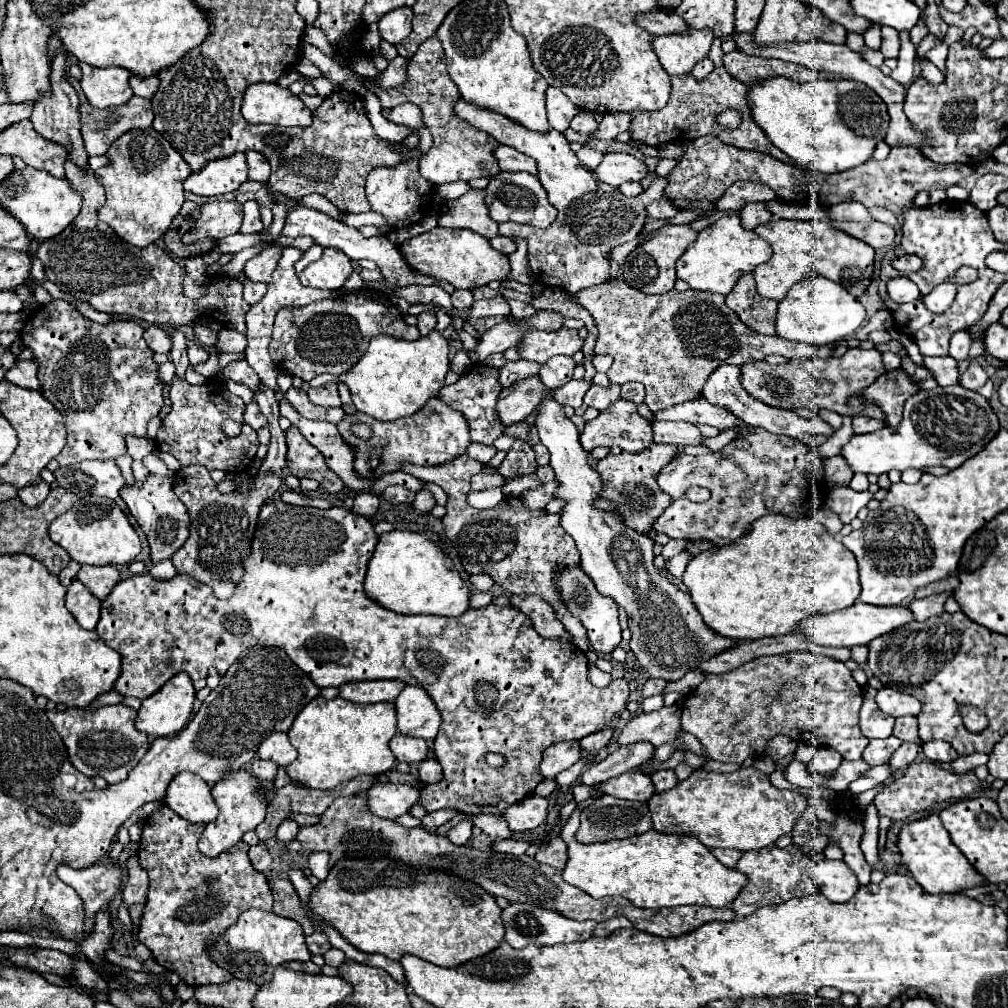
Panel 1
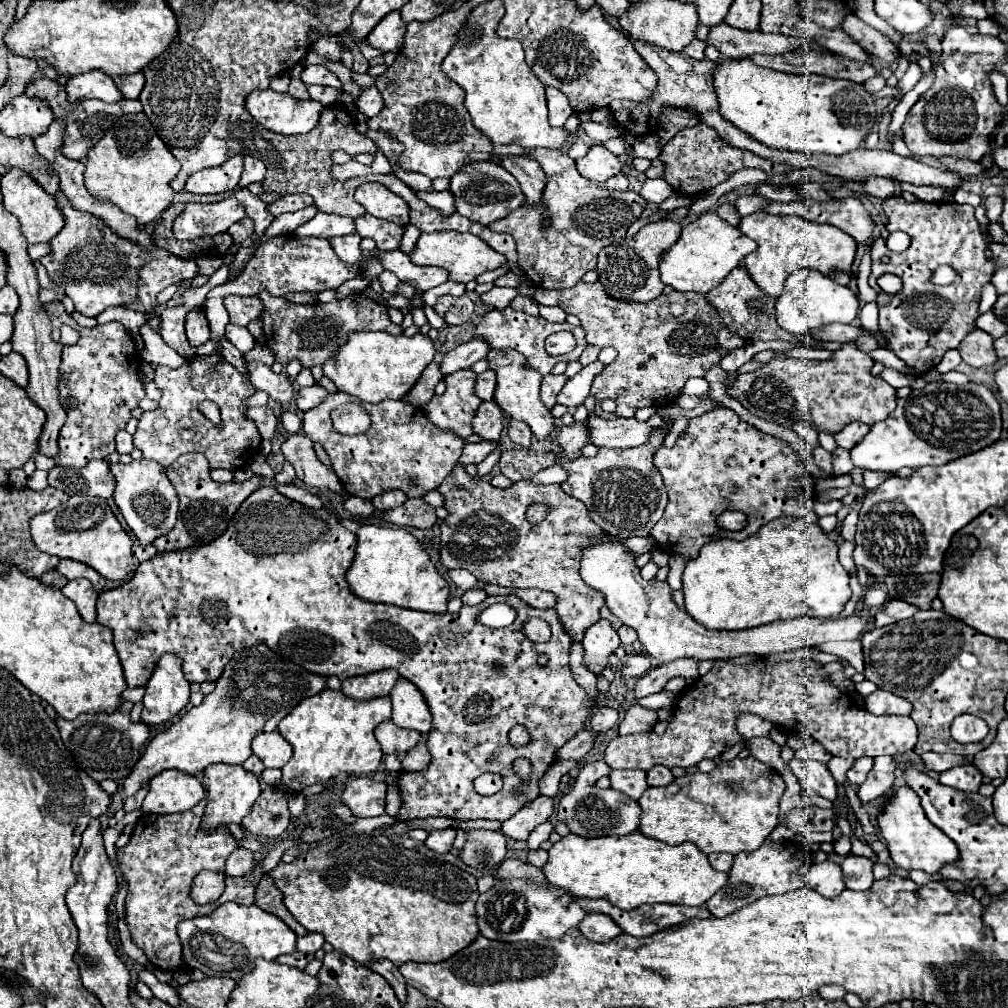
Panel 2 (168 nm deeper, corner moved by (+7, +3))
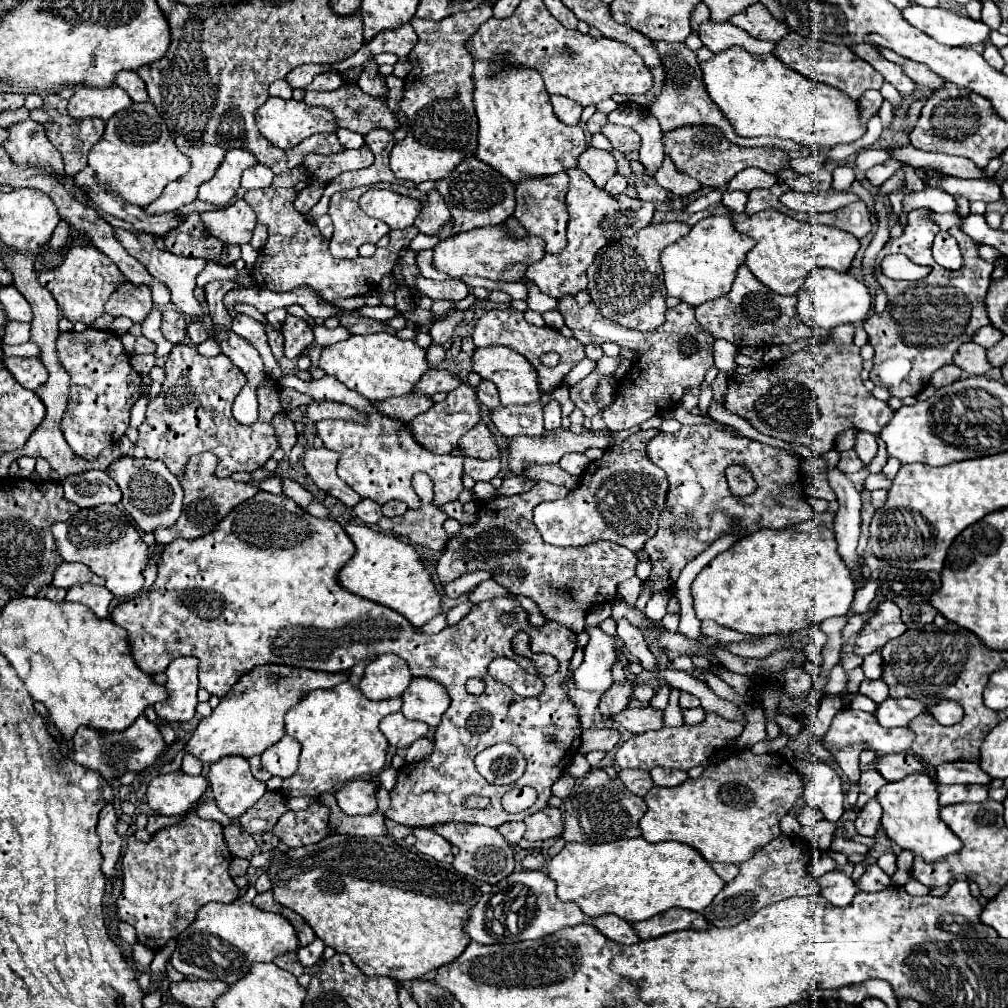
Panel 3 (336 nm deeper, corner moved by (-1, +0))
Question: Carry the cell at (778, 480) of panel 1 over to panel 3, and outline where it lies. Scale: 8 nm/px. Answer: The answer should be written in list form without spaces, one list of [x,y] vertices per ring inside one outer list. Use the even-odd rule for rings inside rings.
[[[699,424],[699,426],[683,426],[675,434],[659,432],[647,444],[647,456],[653,460],[653,464],[657,464],[659,468],[665,470],[667,480],[669,480],[667,502],[659,516],[657,532],[651,540],[647,540],[647,546],[643,546],[643,550],[647,552],[649,562],[651,562],[651,574],[647,578],[647,582],[651,582],[649,584],[651,594],[659,594],[659,592],[671,588],[677,582],[681,570],[723,534],[737,532],[737,530],[751,534],[759,528],[787,528],[787,526],[815,518],[809,502],[801,498],[803,480],[799,474],[799,460],[793,458],[791,454],[787,454],[785,450],[749,440],[733,428],[719,430],[719,428],[713,428],[707,424]],[[731,464],[741,464],[753,472],[753,480],[757,482],[757,490],[753,494],[743,496],[743,498],[731,494],[727,480],[725,480],[725,468]]]

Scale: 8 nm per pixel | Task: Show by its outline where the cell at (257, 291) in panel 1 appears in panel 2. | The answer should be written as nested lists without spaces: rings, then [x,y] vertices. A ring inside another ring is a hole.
[[[267,291],[257,295],[263,301],[263,313],[259,319],[263,321],[263,337],[269,349],[275,353],[275,361],[287,365],[289,361],[301,361],[303,369],[313,369],[315,365],[323,365],[329,357],[337,353],[339,347],[347,343],[351,333],[359,331],[387,331],[391,335],[401,335],[403,327],[389,321],[387,309],[365,293],[351,293],[345,299],[333,299],[329,303],[313,303],[299,305],[291,303],[283,297],[273,297]]]

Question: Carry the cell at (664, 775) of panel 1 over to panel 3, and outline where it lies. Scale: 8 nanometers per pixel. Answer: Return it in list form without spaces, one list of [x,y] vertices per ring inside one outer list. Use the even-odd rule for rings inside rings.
[[[653,768],[651,778],[655,786],[677,786],[685,782],[689,776],[683,770],[669,770],[669,768]]]

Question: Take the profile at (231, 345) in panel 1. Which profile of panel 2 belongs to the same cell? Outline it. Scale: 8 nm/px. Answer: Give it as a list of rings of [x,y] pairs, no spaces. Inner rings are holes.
[[[229,323],[227,329],[225,329],[225,337],[241,351],[241,353],[247,353],[249,349],[253,349],[255,345],[255,339],[253,335],[245,329],[245,327],[239,327],[239,325],[233,325]]]

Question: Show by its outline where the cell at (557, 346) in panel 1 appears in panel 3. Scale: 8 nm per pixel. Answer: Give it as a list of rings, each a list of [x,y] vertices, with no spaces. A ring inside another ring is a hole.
[[[511,306],[505,308],[505,310],[489,310],[485,312],[477,322],[475,322],[475,328],[473,328],[473,342],[477,348],[483,348],[483,346],[493,346],[493,344],[503,344],[503,346],[509,346],[513,348],[515,352],[519,352],[521,356],[525,356],[531,366],[535,366],[537,370],[537,380],[539,380],[539,390],[541,394],[547,394],[549,390],[555,390],[557,386],[561,386],[563,378],[569,374],[569,370],[585,358],[585,350],[583,350],[583,344],[575,338],[565,338],[561,336],[557,330],[549,328],[549,326],[533,326],[529,324],[521,312],[513,310]],[[545,352],[557,352],[561,356],[561,362],[555,366],[555,368],[547,368],[539,362],[539,356],[545,354]]]

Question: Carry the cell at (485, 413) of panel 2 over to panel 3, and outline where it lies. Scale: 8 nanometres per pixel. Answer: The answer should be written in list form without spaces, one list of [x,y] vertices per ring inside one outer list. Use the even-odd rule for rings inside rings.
[[[479,422],[477,428],[471,428],[471,432],[467,432],[459,440],[459,450],[463,452],[463,456],[479,458],[479,460],[491,460],[499,456],[497,442],[483,422]]]

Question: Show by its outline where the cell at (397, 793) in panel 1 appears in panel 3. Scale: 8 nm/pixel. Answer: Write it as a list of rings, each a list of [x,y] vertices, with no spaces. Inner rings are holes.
[[[351,780],[335,794],[337,804],[343,814],[357,816],[357,814],[371,814],[377,810],[375,800],[375,786],[365,780]]]

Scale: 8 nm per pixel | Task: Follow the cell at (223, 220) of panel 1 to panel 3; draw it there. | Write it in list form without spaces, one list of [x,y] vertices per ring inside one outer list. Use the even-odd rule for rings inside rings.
[[[237,200],[235,204],[223,210],[203,212],[201,220],[207,232],[229,244],[245,244],[251,240],[255,228],[255,212],[249,208],[245,200]]]

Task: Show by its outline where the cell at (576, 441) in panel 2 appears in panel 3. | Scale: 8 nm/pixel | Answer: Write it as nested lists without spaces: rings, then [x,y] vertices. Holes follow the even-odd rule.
[[[575,452],[563,456],[561,462],[559,462],[559,466],[561,466],[567,474],[571,474],[571,476],[581,476],[583,470],[587,468],[587,464],[589,464],[587,456],[585,456],[585,454],[575,454]]]

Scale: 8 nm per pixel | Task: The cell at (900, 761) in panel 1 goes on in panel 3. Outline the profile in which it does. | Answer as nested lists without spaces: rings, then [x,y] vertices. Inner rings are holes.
[[[873,798],[873,800],[867,802],[867,806],[859,812],[859,816],[855,820],[857,834],[861,834],[861,836],[875,836],[879,820],[881,820],[881,806],[879,806],[877,798]]]

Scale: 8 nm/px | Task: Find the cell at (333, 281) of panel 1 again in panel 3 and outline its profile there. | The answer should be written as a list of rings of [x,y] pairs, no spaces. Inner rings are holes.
[[[263,188],[263,190],[247,190],[243,200],[253,208],[257,220],[269,226],[267,244],[259,250],[259,258],[255,262],[255,282],[259,288],[267,288],[273,292],[289,292],[297,286],[311,286],[317,290],[327,302],[335,302],[335,298],[353,298],[363,296],[375,286],[379,286],[381,278],[391,272],[397,254],[401,248],[407,248],[411,240],[419,234],[415,226],[407,230],[391,230],[391,240],[385,248],[377,250],[371,258],[355,258],[355,260],[339,260],[329,252],[329,240],[325,240],[319,228],[299,214],[293,208],[291,190],[287,188]]]

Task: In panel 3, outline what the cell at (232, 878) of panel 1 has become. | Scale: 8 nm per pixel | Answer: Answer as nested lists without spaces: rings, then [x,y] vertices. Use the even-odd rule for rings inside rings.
[[[197,812],[175,826],[167,826],[153,834],[151,842],[127,838],[121,856],[123,892],[117,898],[117,918],[137,930],[137,940],[155,950],[163,948],[169,938],[177,938],[193,920],[195,912],[209,902],[235,902],[239,888],[229,876],[233,856],[223,840],[223,826],[203,820]]]

